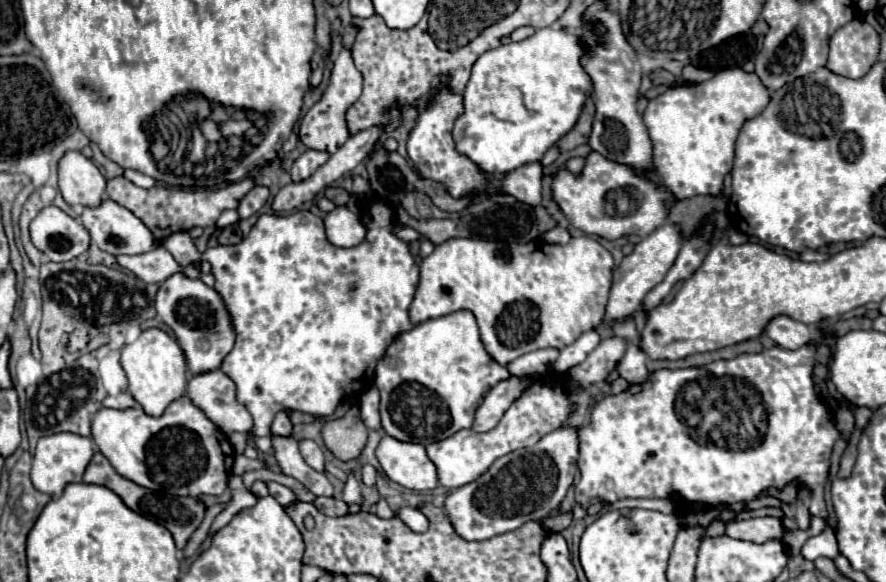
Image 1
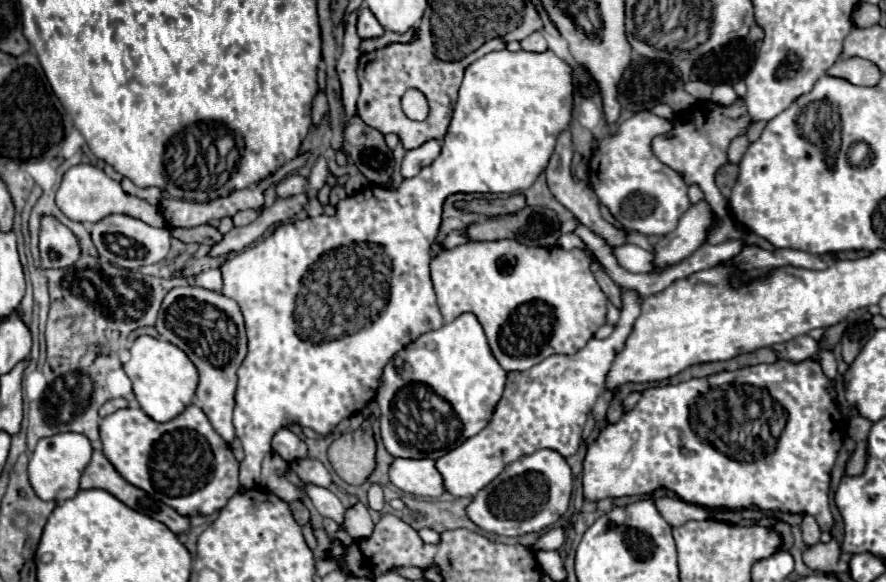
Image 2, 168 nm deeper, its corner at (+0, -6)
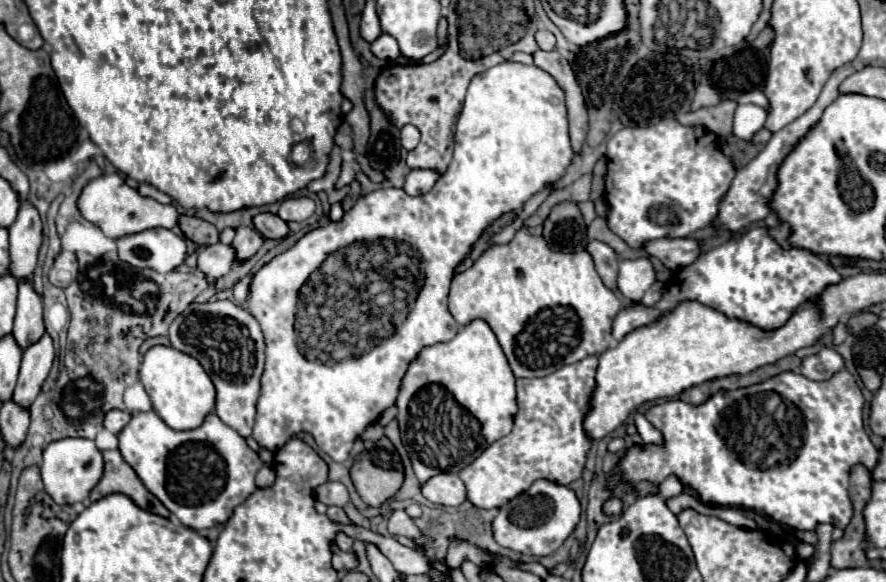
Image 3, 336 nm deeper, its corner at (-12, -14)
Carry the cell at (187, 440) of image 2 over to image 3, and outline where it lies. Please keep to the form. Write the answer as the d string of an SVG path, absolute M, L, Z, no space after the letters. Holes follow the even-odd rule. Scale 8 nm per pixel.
M138 412L118 434L120 454L138 474L142 484L190 528L212 528L224 524L232 510L254 490L254 476L264 466L260 456L248 448L246 440L226 426L214 412L202 426L176 432L154 412Z

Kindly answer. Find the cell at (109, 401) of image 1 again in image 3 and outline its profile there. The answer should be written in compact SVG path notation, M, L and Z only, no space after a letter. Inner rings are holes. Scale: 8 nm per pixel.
M110 410L104 418L104 428L108 428L110 432L118 434L130 420L130 412L124 412L124 410Z

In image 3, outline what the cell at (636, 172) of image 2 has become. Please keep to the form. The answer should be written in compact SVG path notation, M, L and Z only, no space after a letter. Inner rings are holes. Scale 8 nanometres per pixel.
M660 120L646 128L622 128L606 148L608 172L604 196L610 204L608 228L618 234L628 246L642 248L642 242L656 238L686 238L692 232L708 226L718 214L718 200L728 190L736 170L730 160L720 152L716 136L702 126L682 126L676 120Z

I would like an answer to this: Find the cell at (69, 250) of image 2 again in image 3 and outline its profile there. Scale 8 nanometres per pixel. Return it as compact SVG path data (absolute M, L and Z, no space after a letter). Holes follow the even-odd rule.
M60 252L54 260L54 268L58 274L58 280L64 284L70 284L78 276L78 258L74 252Z

